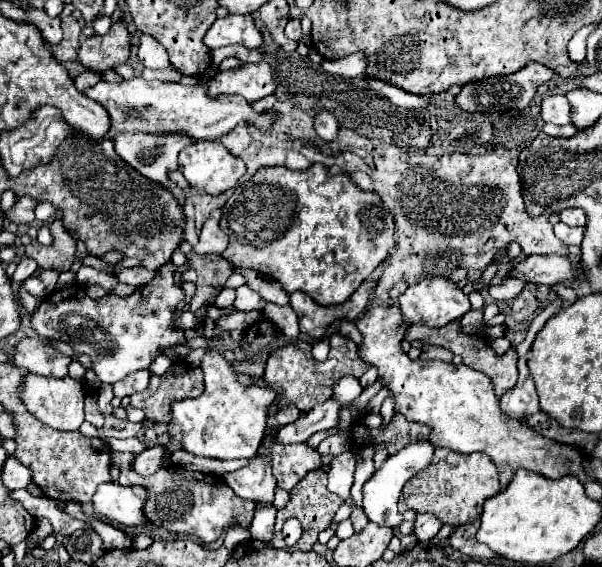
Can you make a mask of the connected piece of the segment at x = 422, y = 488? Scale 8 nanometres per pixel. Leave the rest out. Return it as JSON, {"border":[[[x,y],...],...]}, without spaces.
{"border":[[[437,449],[427,469],[423,469],[423,473],[417,473],[405,483],[403,499],[409,509],[417,513],[431,513],[443,525],[455,527],[479,519],[483,501],[495,495],[497,491],[499,491],[497,467],[487,455],[479,455],[479,453],[463,455],[449,449]]]}

